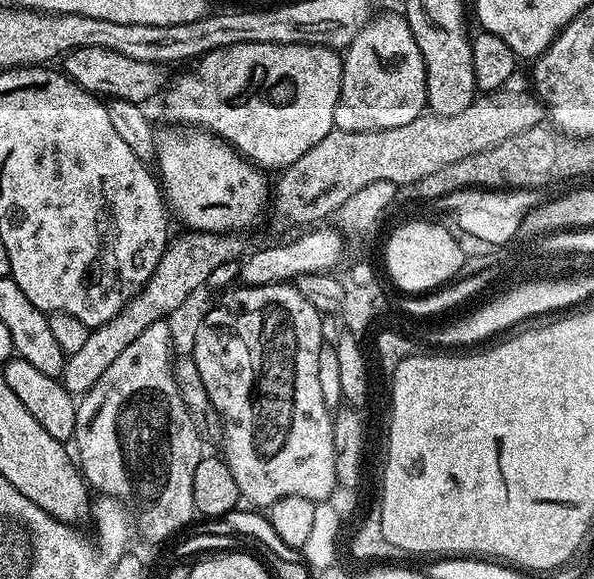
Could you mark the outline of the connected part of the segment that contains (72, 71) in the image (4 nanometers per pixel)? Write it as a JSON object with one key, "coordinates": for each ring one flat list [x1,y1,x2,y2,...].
{"coordinates":[[104,47,72,49,61,58,60,65,66,76,71,77,80,87,84,87,84,91,105,95,110,99,130,100,138,105,146,103,149,97,154,97,157,93,159,96,168,84,167,70,163,66,146,63,140,59,130,59,128,55]]}

